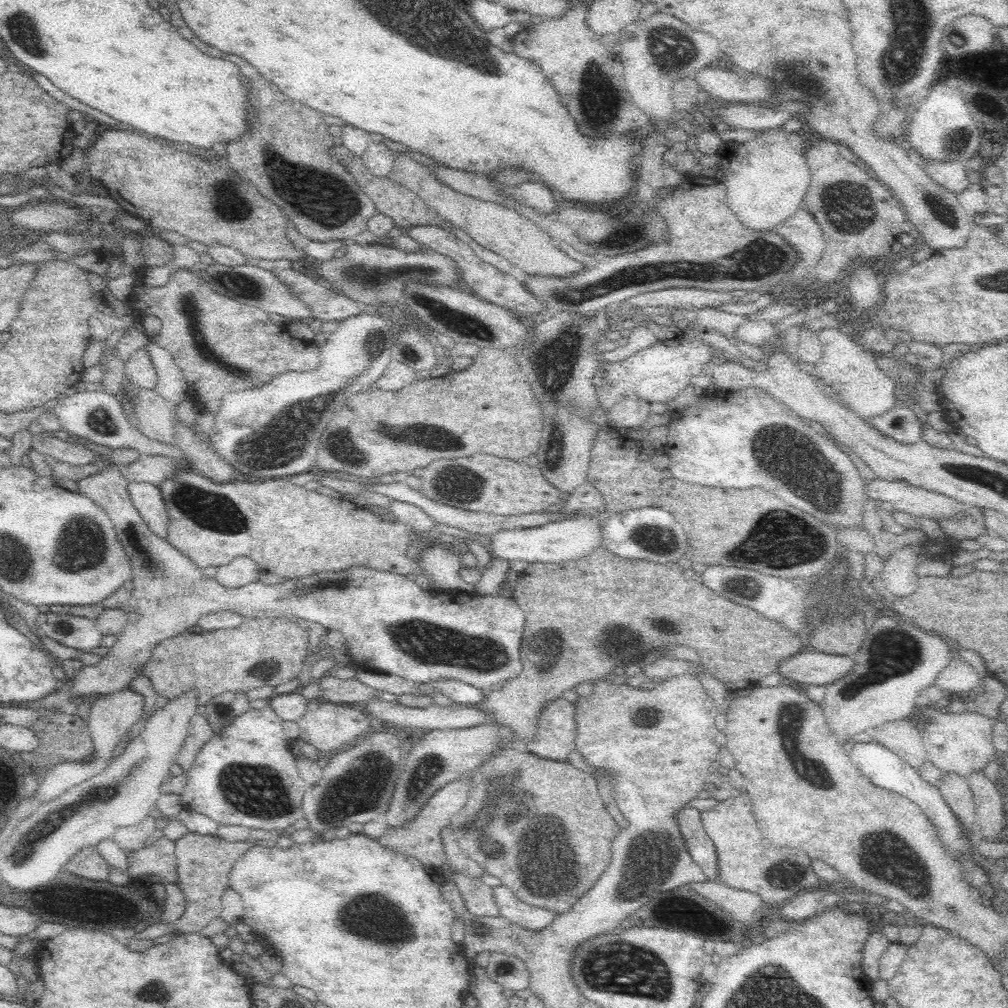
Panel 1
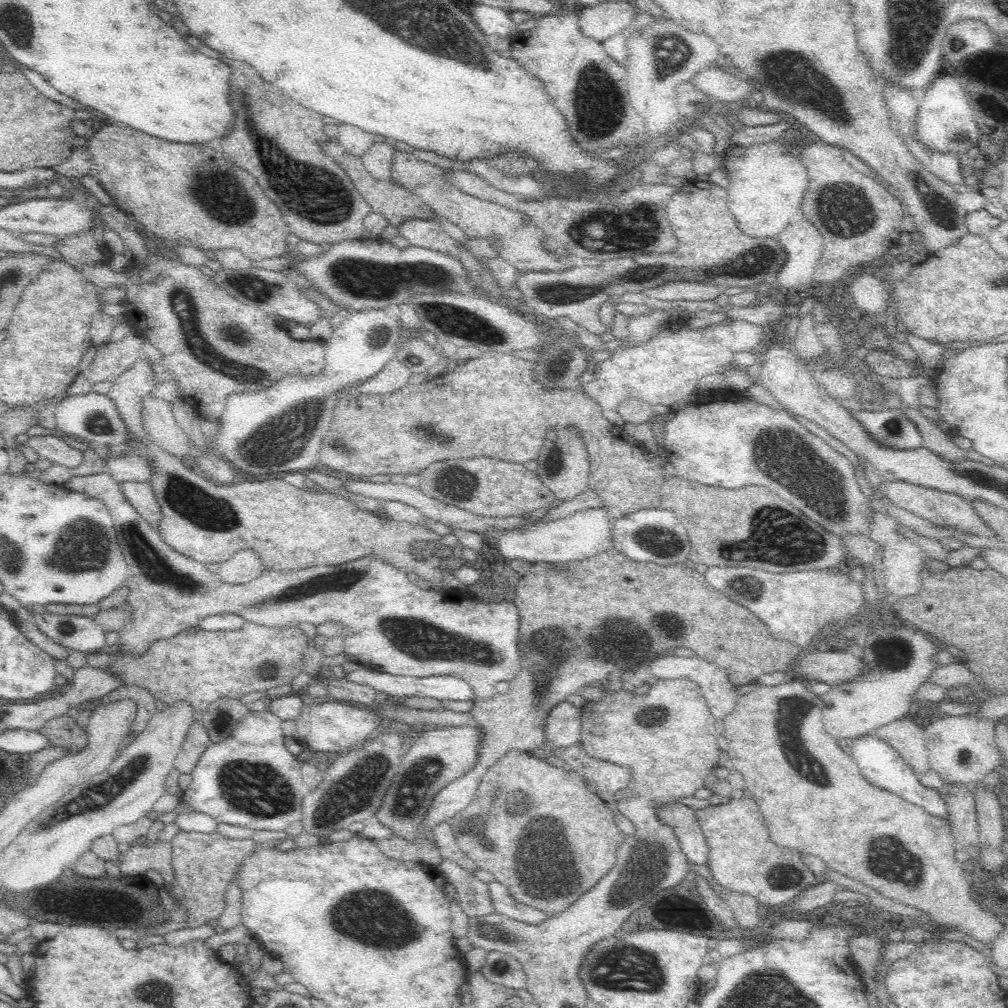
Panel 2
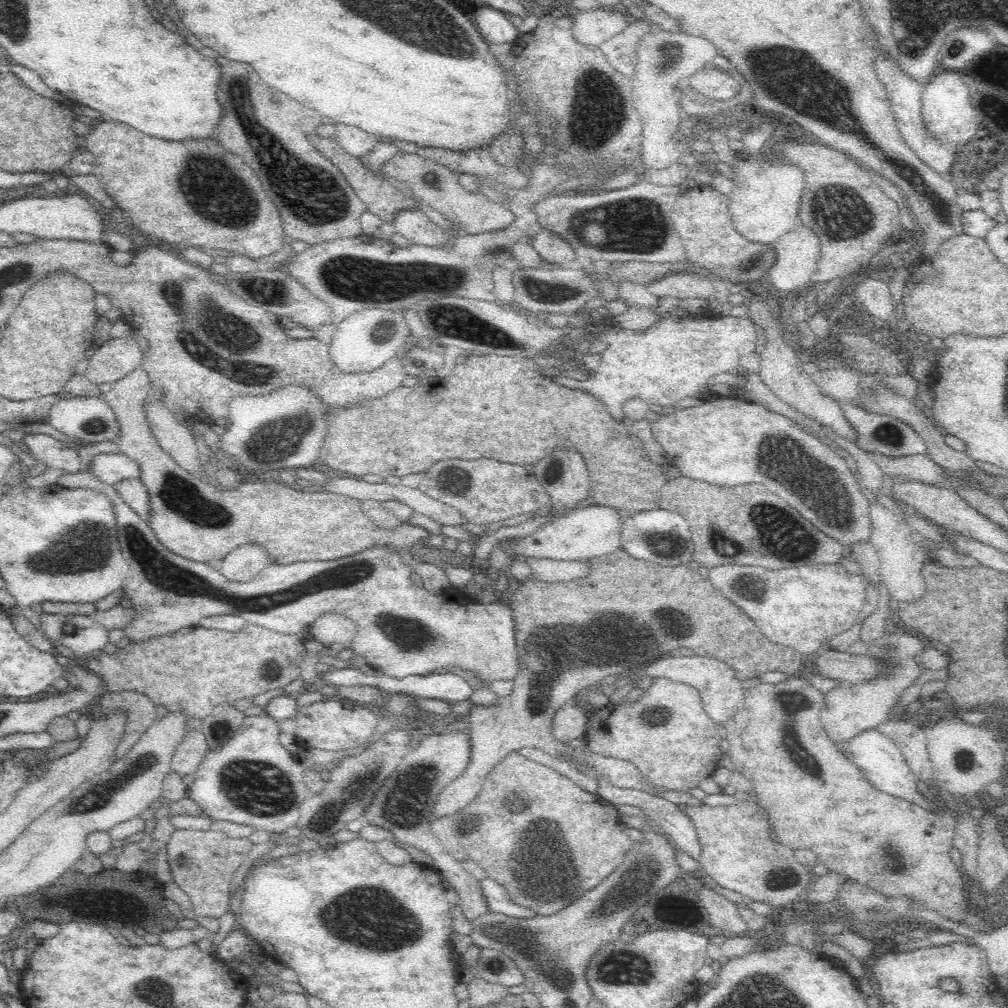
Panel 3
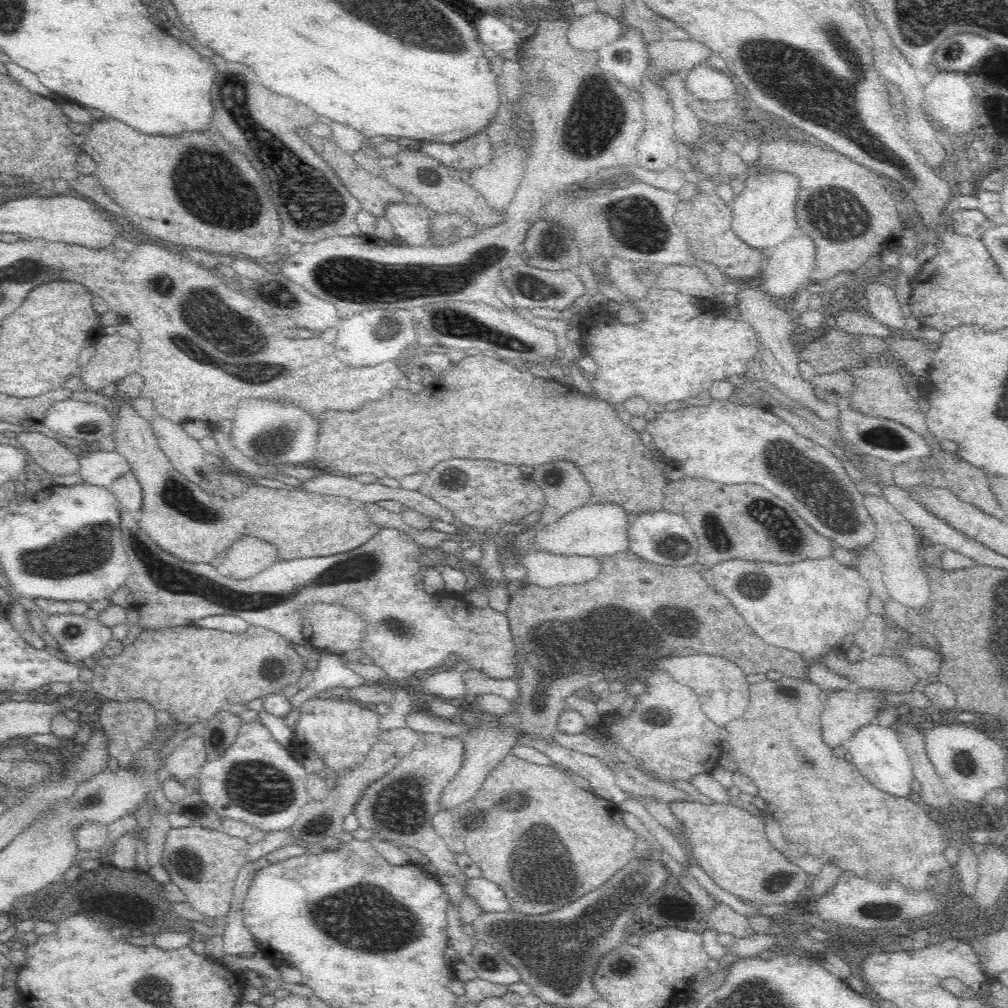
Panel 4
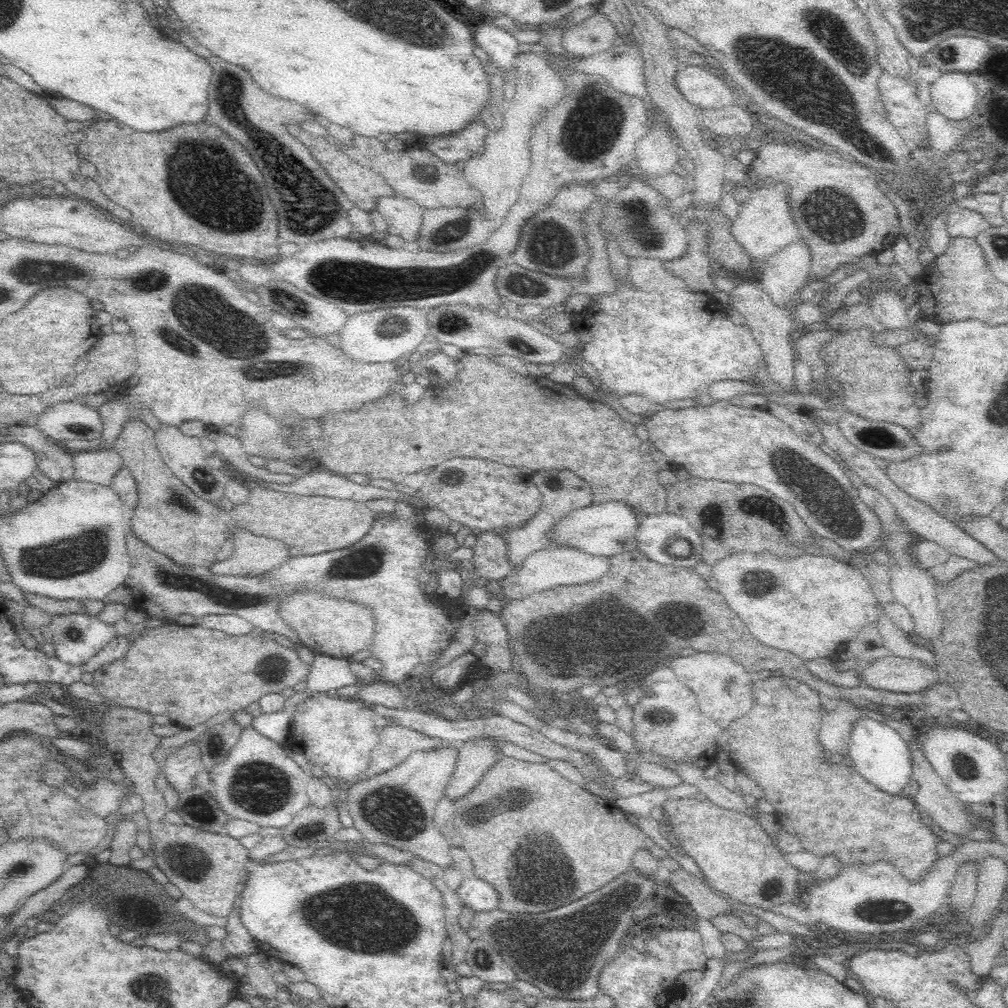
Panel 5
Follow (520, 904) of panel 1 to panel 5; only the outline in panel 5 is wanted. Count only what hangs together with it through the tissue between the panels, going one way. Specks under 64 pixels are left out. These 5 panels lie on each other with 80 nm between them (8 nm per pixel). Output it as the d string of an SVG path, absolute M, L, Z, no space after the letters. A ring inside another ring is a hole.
M466 875L455 890L463 907L470 907L474 912L488 911L498 907L498 891L488 882Z

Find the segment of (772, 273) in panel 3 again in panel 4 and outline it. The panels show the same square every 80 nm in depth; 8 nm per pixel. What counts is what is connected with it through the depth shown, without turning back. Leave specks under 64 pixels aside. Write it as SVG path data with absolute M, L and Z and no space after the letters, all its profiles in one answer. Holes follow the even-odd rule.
M792 236L790 240L770 248L770 256L760 273L763 278L761 287L780 305L789 306L794 292L811 281L815 268L814 242L808 236Z

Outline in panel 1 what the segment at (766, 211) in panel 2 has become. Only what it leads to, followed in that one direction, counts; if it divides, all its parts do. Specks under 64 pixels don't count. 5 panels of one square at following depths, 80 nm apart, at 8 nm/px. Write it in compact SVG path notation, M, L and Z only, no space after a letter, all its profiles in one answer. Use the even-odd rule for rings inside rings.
M766 129L750 142L725 143L719 149L722 160L720 167L723 172L720 182L725 186L726 204L746 228L754 228L754 230L768 230L770 228L772 230L780 222L788 220L802 206L802 198L804 198L806 188L810 184L810 172L808 172L808 166L804 160L804 148L809 145L798 134L801 133Z

